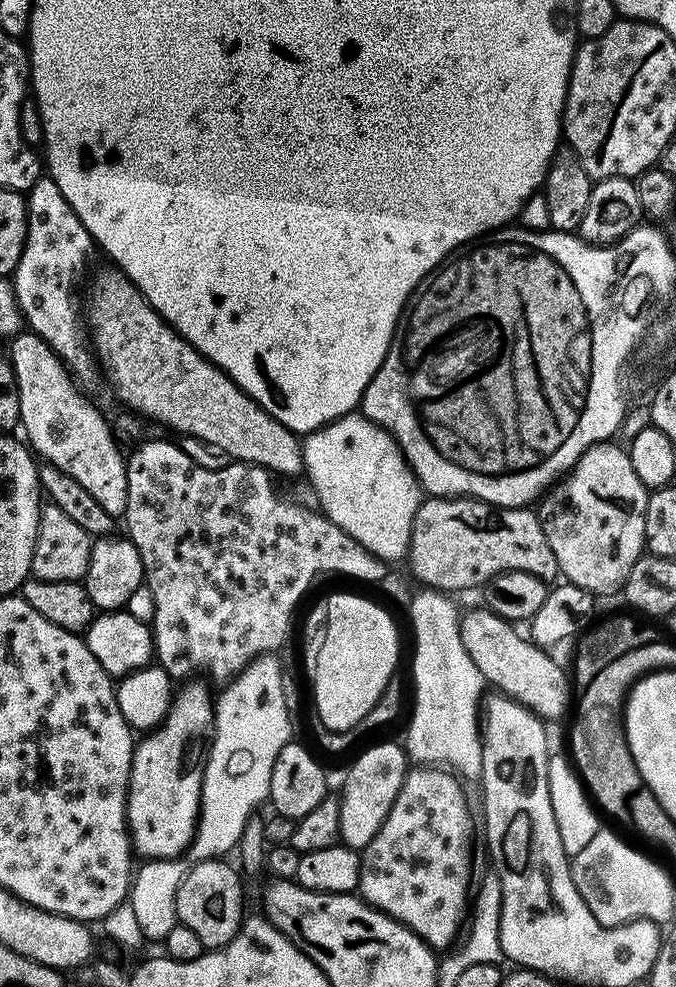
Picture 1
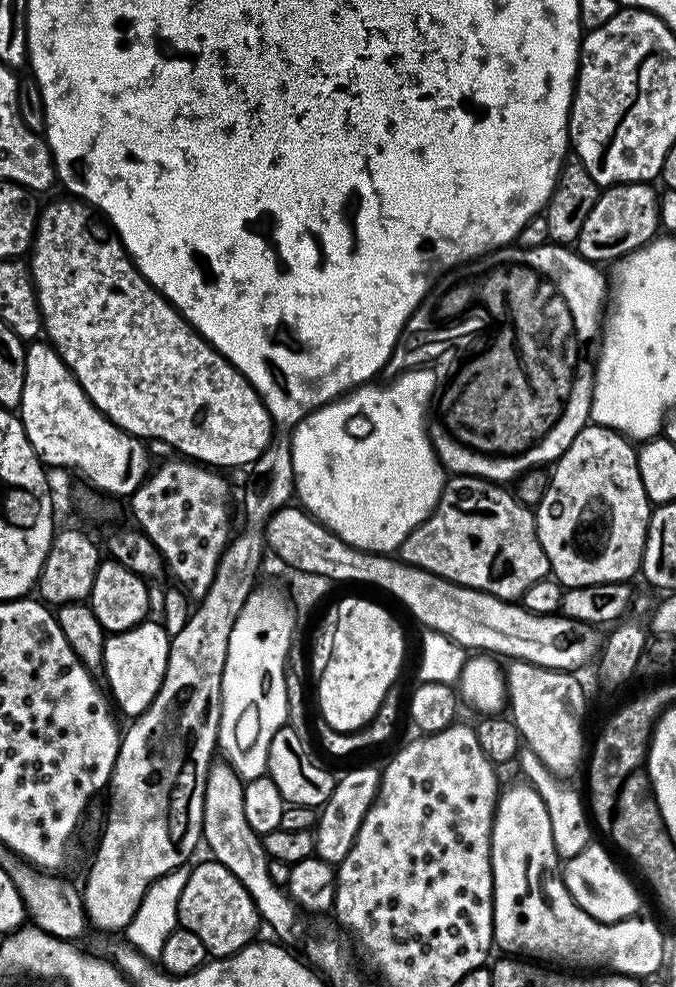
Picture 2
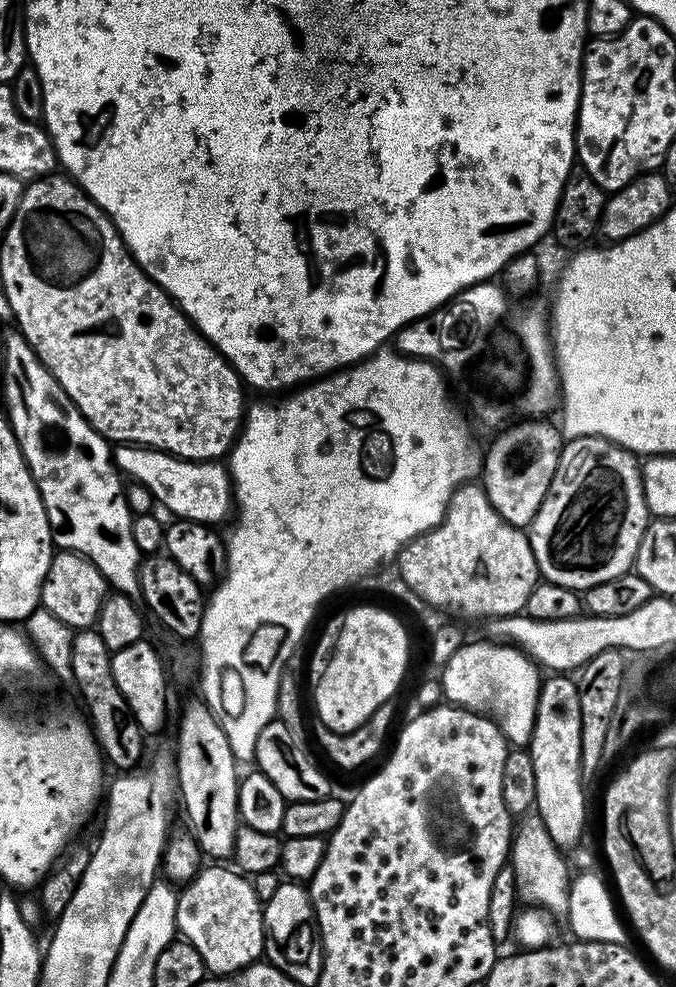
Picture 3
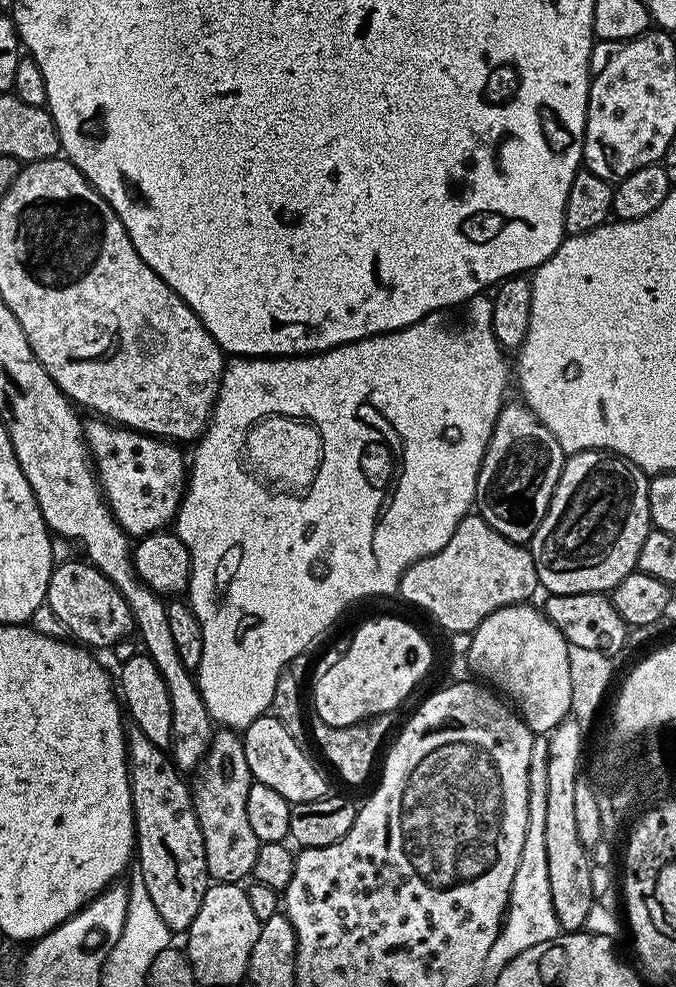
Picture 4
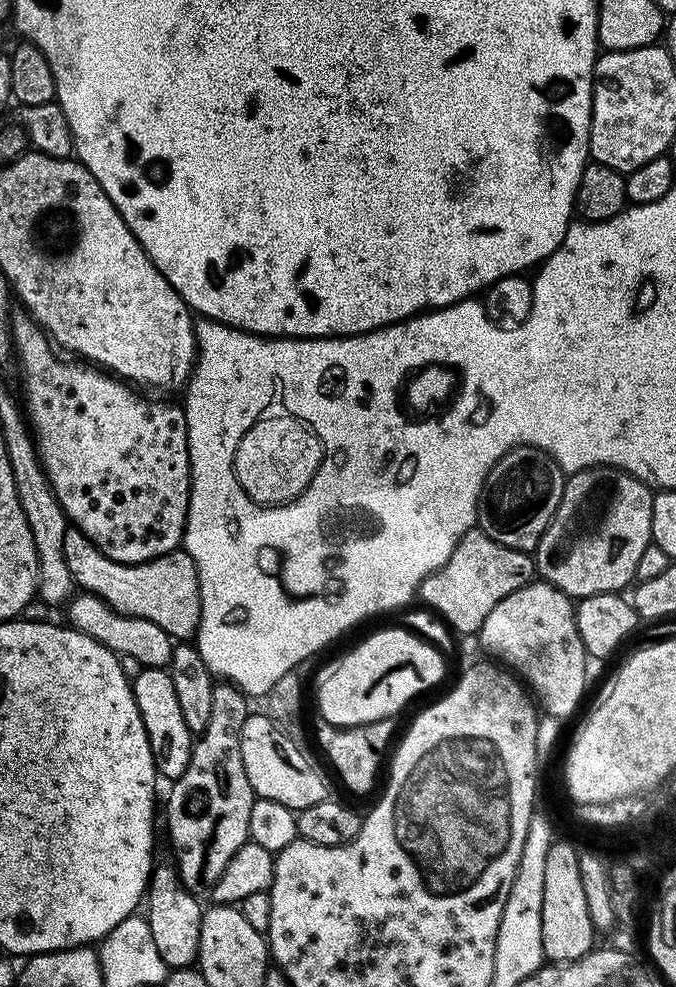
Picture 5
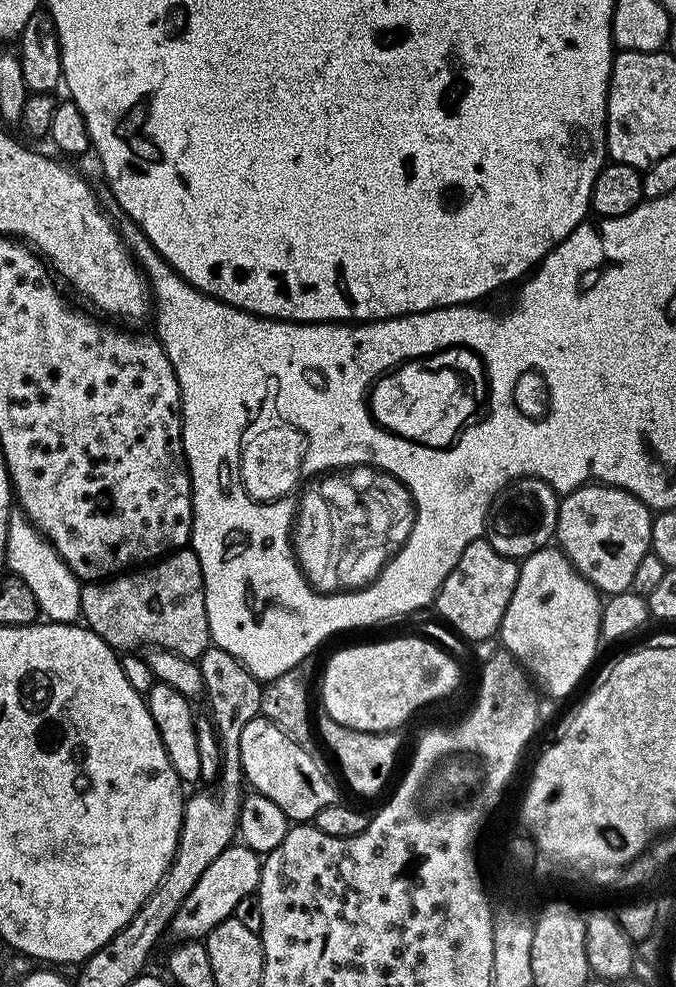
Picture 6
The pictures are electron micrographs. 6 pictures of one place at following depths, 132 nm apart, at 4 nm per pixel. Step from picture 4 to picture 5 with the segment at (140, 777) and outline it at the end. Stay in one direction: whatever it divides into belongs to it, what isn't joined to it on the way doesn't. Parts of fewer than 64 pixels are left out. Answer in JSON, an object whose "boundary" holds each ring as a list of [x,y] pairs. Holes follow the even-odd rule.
{"boundary":[[[171,863],[160,864],[155,868],[156,865],[151,869],[146,884],[146,919],[150,935],[154,937],[154,946],[158,946],[158,954],[162,954],[162,962],[166,962],[169,970],[193,967],[200,954],[200,923],[204,912],[195,900],[197,897],[184,887],[180,873]]]}

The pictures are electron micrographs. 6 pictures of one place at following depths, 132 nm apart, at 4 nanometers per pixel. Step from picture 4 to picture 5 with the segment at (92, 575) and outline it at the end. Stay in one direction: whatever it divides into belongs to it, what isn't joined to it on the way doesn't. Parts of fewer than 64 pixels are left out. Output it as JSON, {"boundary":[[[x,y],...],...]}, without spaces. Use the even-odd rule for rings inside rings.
{"boundary":[[[77,591],[67,601],[67,623],[78,629],[82,634],[94,638],[102,646],[106,646],[117,656],[129,656],[138,658],[141,666],[150,668],[164,668],[171,661],[174,647],[173,637],[167,636],[154,622],[146,618],[134,618],[114,610],[102,598],[98,598],[93,592]]]}

